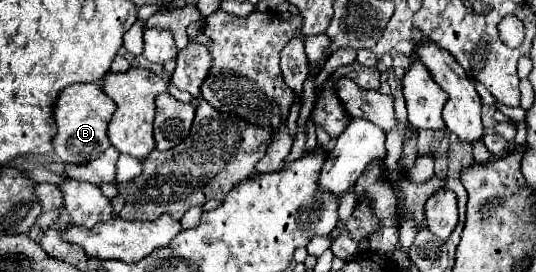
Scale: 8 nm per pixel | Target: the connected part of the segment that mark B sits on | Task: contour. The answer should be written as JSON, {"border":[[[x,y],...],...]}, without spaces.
{"border":[[[99,84],[67,86],[53,106],[57,134],[53,136],[55,154],[67,164],[87,164],[99,158],[111,144],[107,140],[107,124],[115,112],[115,102],[105,96]]]}

